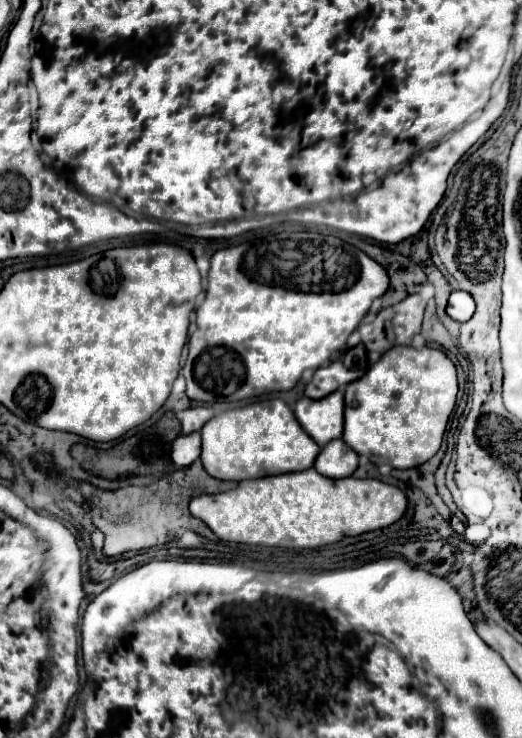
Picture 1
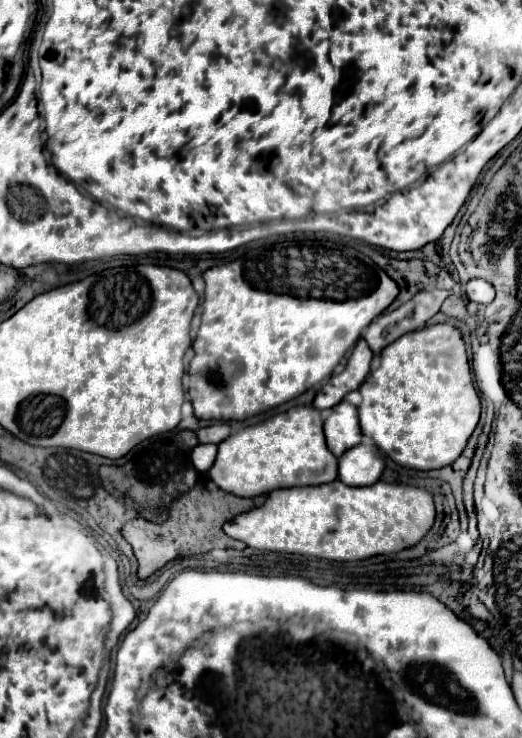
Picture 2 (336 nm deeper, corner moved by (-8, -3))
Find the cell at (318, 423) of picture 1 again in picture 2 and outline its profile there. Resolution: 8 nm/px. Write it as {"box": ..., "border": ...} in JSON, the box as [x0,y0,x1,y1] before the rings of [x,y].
{"box":[324,400,362,458],"border":[[[346,400],[334,406],[324,420],[324,434],[330,452],[338,458],[342,456],[342,452],[346,452],[346,448],[354,448],[354,444],[360,444],[362,432],[356,408],[350,406]]]}

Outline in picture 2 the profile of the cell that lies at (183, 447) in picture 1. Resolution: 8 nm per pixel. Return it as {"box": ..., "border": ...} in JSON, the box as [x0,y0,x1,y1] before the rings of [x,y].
{"box":[192,444,218,474],"border":[[[198,444],[192,450],[192,464],[194,464],[194,468],[198,472],[206,474],[212,468],[214,460],[216,460],[216,452],[218,452],[218,446],[214,446],[214,444]]]}

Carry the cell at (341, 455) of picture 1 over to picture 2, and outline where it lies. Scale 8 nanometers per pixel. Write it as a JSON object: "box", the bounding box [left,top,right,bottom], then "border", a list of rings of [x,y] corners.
{"box":[338,444,384,486],"border":[[[358,444],[340,458],[338,478],[348,486],[370,486],[380,480],[384,460],[374,446]]]}

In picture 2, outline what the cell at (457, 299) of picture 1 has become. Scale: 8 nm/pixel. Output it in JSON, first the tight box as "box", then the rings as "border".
{"box":[466,278,494,304],"border":[[[472,278],[466,284],[466,294],[470,300],[480,302],[480,304],[490,304],[494,300],[494,286],[482,278]]]}

